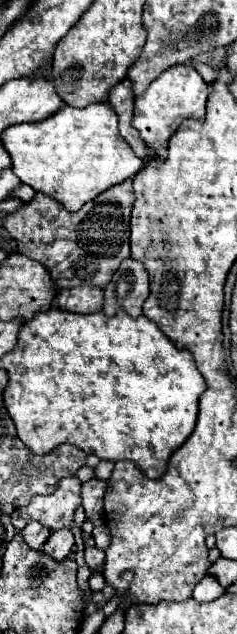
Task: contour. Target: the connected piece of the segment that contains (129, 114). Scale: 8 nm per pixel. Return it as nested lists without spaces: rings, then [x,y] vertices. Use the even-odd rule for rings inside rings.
[[[125,78],[119,84],[115,84],[109,92],[109,104],[119,116],[119,132],[121,136],[131,144],[131,148],[145,160],[147,158],[147,144],[141,140],[139,132],[131,126],[133,118],[133,92],[131,92],[131,80]]]

